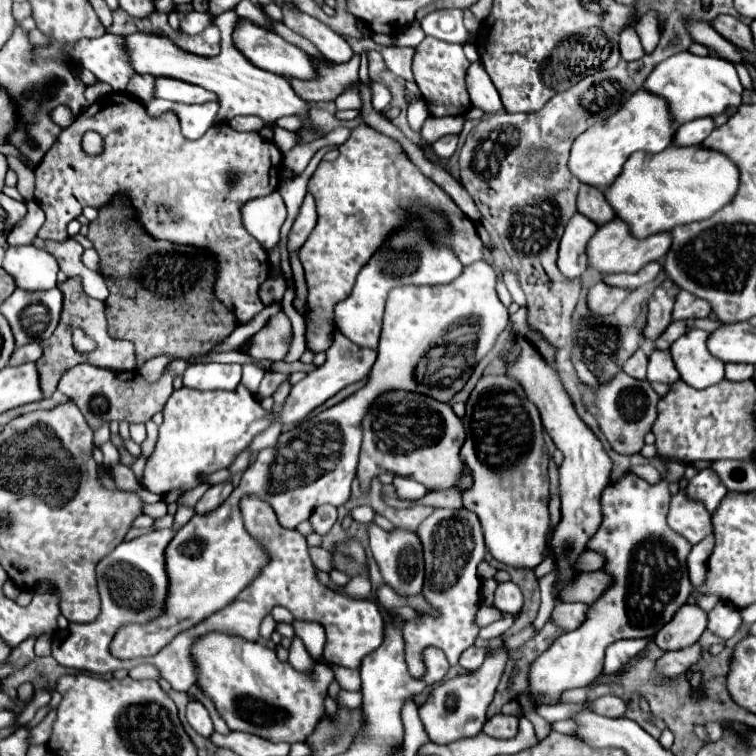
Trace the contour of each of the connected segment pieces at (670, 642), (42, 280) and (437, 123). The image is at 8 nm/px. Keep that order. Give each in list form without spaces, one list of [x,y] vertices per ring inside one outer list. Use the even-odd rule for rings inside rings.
[[[686,603],[684,607],[680,607],[680,611],[676,611],[676,617],[672,617],[672,621],[668,621],[668,625],[664,625],[660,633],[654,635],[654,643],[664,651],[688,647],[700,639],[706,625],[708,625],[706,611],[700,609],[698,605]]]
[[[34,245],[8,247],[2,267],[16,279],[20,289],[42,291],[56,287],[58,261],[46,251]]]
[[[429,115],[421,129],[421,134],[429,144],[448,134],[459,134],[464,125],[463,116],[437,118]]]

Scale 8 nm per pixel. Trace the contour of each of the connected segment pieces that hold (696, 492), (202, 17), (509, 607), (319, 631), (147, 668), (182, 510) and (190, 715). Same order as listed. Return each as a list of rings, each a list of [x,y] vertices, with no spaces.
[[[712,469],[700,471],[696,477],[690,479],[690,483],[686,487],[686,497],[702,503],[710,515],[716,513],[724,495],[726,495],[726,487],[722,485],[720,477],[716,477],[716,473]]]
[[[192,11],[188,15],[180,15],[180,29],[190,35],[202,32],[209,23],[209,16],[205,13]]]
[[[512,581],[500,583],[496,589],[496,597],[494,597],[494,607],[498,607],[504,613],[510,615],[518,615],[522,609],[522,593],[518,589],[518,585],[514,585]]]
[[[294,621],[292,627],[294,627],[296,635],[302,639],[309,655],[315,661],[319,661],[323,656],[324,643],[326,643],[324,627],[320,623],[312,623],[312,621]]]
[[[138,665],[130,671],[130,677],[134,677],[134,679],[154,679],[154,681],[162,679],[160,671],[154,665]]]
[[[178,505],[178,511],[176,511],[176,515],[174,515],[174,525],[172,525],[172,529],[174,531],[178,531],[180,527],[184,527],[190,519],[192,519],[192,515],[194,515],[196,511],[194,511],[194,507],[188,507],[188,505]]]
[[[190,701],[188,709],[186,709],[186,719],[188,719],[190,727],[198,735],[202,735],[202,737],[210,737],[212,735],[212,731],[214,731],[212,719],[210,719],[210,715],[208,715],[208,711],[206,711],[206,707],[202,703]]]

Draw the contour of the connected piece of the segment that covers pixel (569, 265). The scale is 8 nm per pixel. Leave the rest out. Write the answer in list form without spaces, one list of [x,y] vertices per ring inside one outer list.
[[[576,213],[568,221],[564,237],[560,241],[560,253],[558,253],[558,269],[568,279],[576,279],[588,269],[586,243],[596,233],[596,229],[598,225],[580,213]]]

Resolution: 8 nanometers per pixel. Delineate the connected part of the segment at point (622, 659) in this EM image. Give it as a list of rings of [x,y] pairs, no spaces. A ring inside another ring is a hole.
[[[624,639],[616,641],[606,649],[606,661],[604,661],[604,671],[606,675],[616,673],[626,661],[630,661],[636,653],[640,653],[646,647],[646,639]]]

